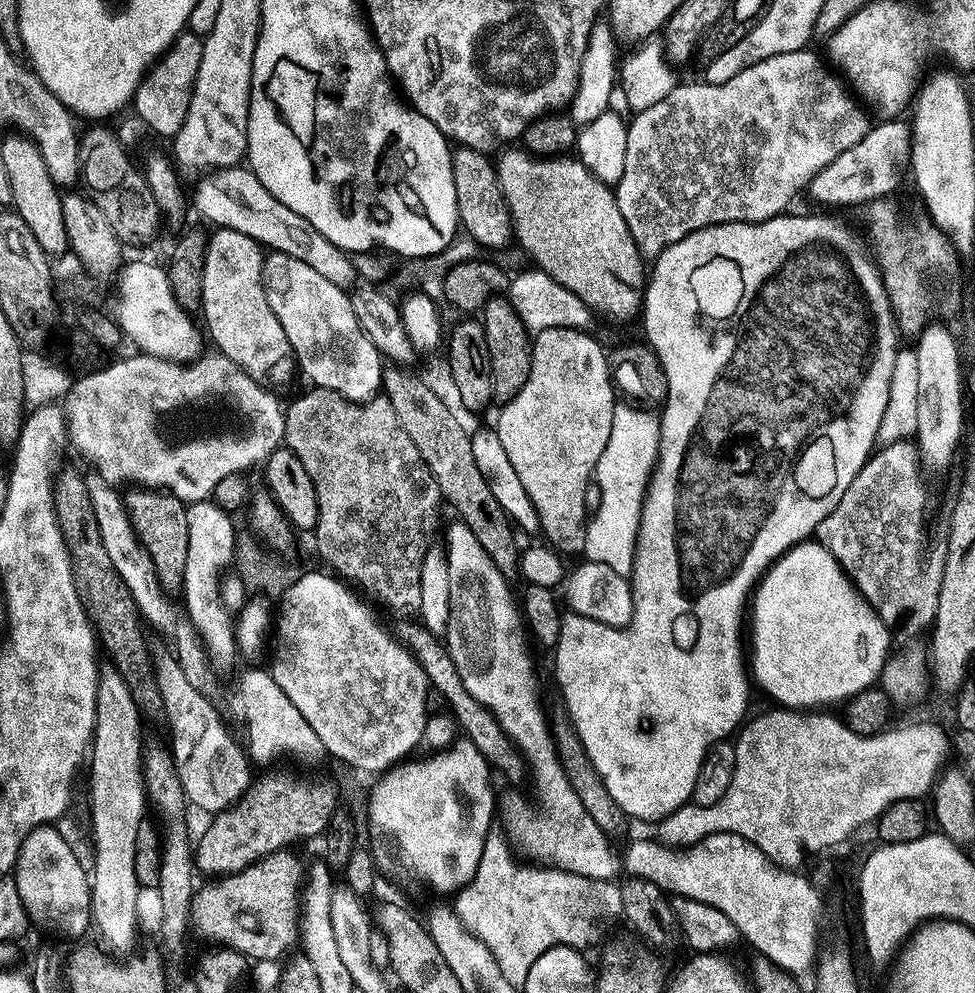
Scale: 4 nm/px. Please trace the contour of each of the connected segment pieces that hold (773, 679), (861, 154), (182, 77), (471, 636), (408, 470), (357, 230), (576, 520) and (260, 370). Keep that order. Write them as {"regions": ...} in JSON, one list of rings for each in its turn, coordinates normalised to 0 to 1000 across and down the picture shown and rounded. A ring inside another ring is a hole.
{"regions":[[[[826,546],[810,553],[801,564],[796,565],[792,572],[779,585],[770,605],[769,605],[769,665],[775,668],[773,673],[773,685],[776,690],[781,689],[794,704],[797,710],[808,715],[849,715],[852,709],[865,710],[877,704],[890,693],[897,693],[904,688],[904,681],[910,671],[915,656],[916,637],[905,626],[905,622],[883,600],[878,589],[871,584],[866,572],[857,565],[855,558],[847,554],[840,546]]],[[[923,120],[897,126],[884,143],[866,152],[856,163],[836,177],[830,185],[829,195],[847,207],[880,207],[915,196],[921,183],[921,153],[926,141],[927,144],[932,142],[935,134],[934,126]]],[[[190,32],[160,62],[144,84],[136,98],[135,107],[143,119],[162,137],[179,140],[190,125],[197,102],[197,90],[201,86],[209,57],[209,40],[198,32]]],[[[475,526],[467,527],[459,532],[459,548],[457,547],[462,576],[462,624],[457,639],[459,661],[474,683],[474,691],[478,691],[480,698],[485,703],[490,703],[490,707],[494,707],[494,711],[498,711],[503,719],[507,719],[511,731],[515,731],[518,739],[533,754],[533,759],[544,774],[544,781],[550,784],[550,802],[554,805],[554,818],[549,818],[533,802],[521,802],[518,806],[516,803],[516,833],[524,849],[530,855],[533,853],[543,862],[541,865],[551,871],[616,888],[628,886],[636,876],[638,878],[637,863],[632,863],[632,858],[628,855],[631,854],[629,847],[625,846],[624,841],[602,820],[573,765],[569,743],[566,741],[566,730],[563,729],[563,718],[560,711],[558,715],[558,709],[554,706],[554,689],[550,683],[546,657],[542,654],[544,645],[539,639],[539,625],[530,601],[529,604],[525,601],[526,589],[513,577],[511,570],[503,566],[503,558],[498,558],[498,554],[494,554],[494,546],[486,542],[486,534],[479,532]]],[[[320,391],[319,394],[302,404],[294,410],[293,417],[293,437],[291,438],[292,450],[296,451],[306,461],[310,469],[317,475],[318,483],[322,485],[323,493],[326,494],[327,504],[327,528],[322,537],[324,543],[324,552],[329,562],[341,572],[350,583],[356,587],[367,588],[371,593],[382,598],[386,603],[394,606],[397,610],[406,615],[414,616],[423,614],[429,616],[433,610],[433,574],[435,564],[443,550],[441,542],[445,530],[449,526],[451,514],[455,512],[455,503],[452,497],[452,491],[448,487],[436,463],[429,454],[429,449],[421,442],[421,437],[413,432],[408,423],[407,414],[404,413],[403,406],[397,399],[391,397],[379,406],[363,407],[358,403],[351,401],[349,397],[344,397],[341,393],[333,391]]],[[[287,48],[287,58],[285,58],[285,56],[281,56],[281,66],[275,62],[275,56],[273,56],[273,58],[271,58],[271,56],[263,56],[262,70],[258,73],[258,108],[254,110],[254,156],[252,158],[252,165],[265,179],[265,183],[267,183],[277,195],[281,195],[281,199],[285,199],[285,203],[289,203],[294,207],[294,209],[302,211],[302,216],[306,216],[310,220],[314,220],[314,224],[318,228],[322,228],[322,232],[326,232],[326,236],[330,236],[338,245],[341,245],[342,248],[349,251],[351,254],[358,256],[377,256],[383,252],[386,252],[382,250],[395,250],[398,254],[407,254],[408,257],[412,258],[411,260],[424,260],[451,257],[463,249],[470,238],[468,230],[470,234],[470,231],[473,229],[473,225],[472,212],[470,211],[470,195],[468,194],[468,188],[466,187],[466,175],[464,174],[465,150],[462,148],[459,138],[452,135],[449,131],[449,127],[445,127],[441,124],[441,122],[437,120],[432,113],[424,111],[417,104],[411,103],[407,100],[403,105],[398,105],[398,107],[388,107],[388,109],[384,109],[384,113],[382,113],[382,115],[386,115],[386,117],[375,119],[375,121],[377,121],[375,125],[369,125],[369,127],[367,127],[367,121],[365,121],[365,127],[363,127],[363,129],[355,129],[355,143],[357,143],[357,145],[355,145],[355,147],[353,147],[353,145],[349,145],[349,137],[345,137],[343,123],[338,123],[338,131],[336,131],[336,133],[338,133],[338,137],[334,135],[334,109],[336,109],[336,107],[334,107],[334,103],[332,103],[332,95],[330,95],[330,87],[334,87],[334,83],[328,83],[328,81],[330,81],[330,79],[328,79],[328,70],[306,70],[304,66],[299,66],[299,64],[293,60],[293,58],[297,56],[297,48],[295,48],[295,54],[293,54],[291,50],[293,50],[293,48]],[[316,121],[328,121],[328,129],[326,129],[326,131],[314,131],[314,129],[316,129]]],[[[566,331],[563,334],[557,335],[555,338],[549,339],[546,352],[546,376],[544,377],[544,385],[539,385],[539,389],[526,403],[522,403],[516,408],[517,416],[514,417],[513,428],[511,428],[511,434],[515,441],[515,449],[519,449],[519,457],[523,461],[523,466],[527,468],[527,473],[531,473],[531,481],[535,481],[535,489],[539,489],[539,497],[544,497],[544,506],[548,506],[548,514],[552,514],[554,534],[557,543],[561,545],[570,556],[583,562],[593,558],[595,560],[596,557],[599,556],[599,551],[602,548],[605,517],[601,510],[601,493],[603,492],[603,488],[608,486],[614,462],[617,461],[617,457],[622,454],[622,449],[625,448],[626,437],[630,426],[630,417],[634,408],[634,402],[632,402],[634,395],[630,390],[625,360],[622,358],[622,354],[619,359],[618,348],[615,347],[613,343],[606,342],[603,338],[605,337],[602,333]]],[[[231,230],[216,239],[211,266],[209,268],[209,308],[207,311],[208,325],[212,337],[223,346],[225,358],[236,361],[261,385],[265,385],[276,393],[288,393],[306,379],[306,368],[302,348],[297,348],[297,340],[293,340],[293,332],[285,324],[285,320],[277,312],[277,304],[271,291],[272,251],[261,240],[252,236],[244,236]]]]}

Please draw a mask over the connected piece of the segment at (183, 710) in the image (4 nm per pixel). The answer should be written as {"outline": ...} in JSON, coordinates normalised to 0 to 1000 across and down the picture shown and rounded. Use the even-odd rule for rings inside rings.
{"outline":[[[159,656],[160,685],[168,707],[168,723],[175,733],[176,751],[174,758],[187,790],[192,809],[215,820],[225,821],[235,817],[257,797],[259,772],[251,756],[240,747],[232,735],[223,715],[200,694],[185,668],[173,656]],[[222,778],[228,781],[228,796],[224,794]]]}

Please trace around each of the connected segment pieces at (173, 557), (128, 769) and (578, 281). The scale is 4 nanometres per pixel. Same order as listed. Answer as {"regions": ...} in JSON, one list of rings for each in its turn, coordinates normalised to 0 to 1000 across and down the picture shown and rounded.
{"regions":[[[[137,491],[130,494],[127,501],[139,540],[152,555],[165,591],[174,596],[186,593],[195,552],[192,509],[189,509],[185,503],[163,493]]],[[[104,668],[98,739],[92,756],[94,838],[98,841],[96,877],[92,885],[94,930],[97,938],[103,938],[102,950],[112,960],[138,960],[139,942],[144,939],[146,895],[138,880],[138,849],[142,836],[150,827],[148,814],[153,813],[148,791],[150,759],[146,757],[144,747],[144,724],[146,718],[134,702],[133,692],[126,686],[125,679],[118,669]]],[[[542,151],[535,153],[521,153],[514,159],[513,165],[508,166],[509,180],[513,183],[513,194],[517,197],[517,204],[521,206],[521,215],[525,218],[525,229],[528,241],[539,253],[546,257],[546,262],[553,273],[563,277],[568,284],[572,284],[581,292],[587,293],[600,305],[601,309],[606,310],[608,315],[625,318],[628,322],[648,322],[657,317],[663,297],[663,270],[661,274],[662,259],[656,257],[656,249],[650,244],[646,236],[646,228],[642,228],[642,220],[638,220],[638,211],[632,202],[631,192],[624,188],[609,177],[601,166],[594,159],[578,161],[583,159],[555,159],[547,156]]]]}

